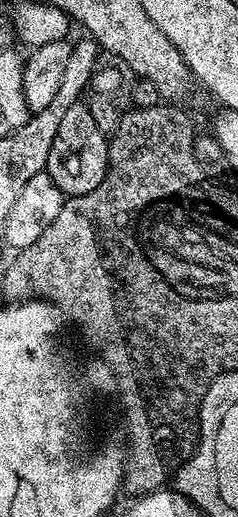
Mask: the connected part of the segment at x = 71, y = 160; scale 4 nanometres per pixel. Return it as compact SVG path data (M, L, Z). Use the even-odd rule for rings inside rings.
M80 101L70 106L58 126L57 137L53 140L52 149L46 166L47 176L63 191L64 196L93 193L97 185L107 175L108 136L97 129L97 121L93 121L93 113L89 113L86 102Z

